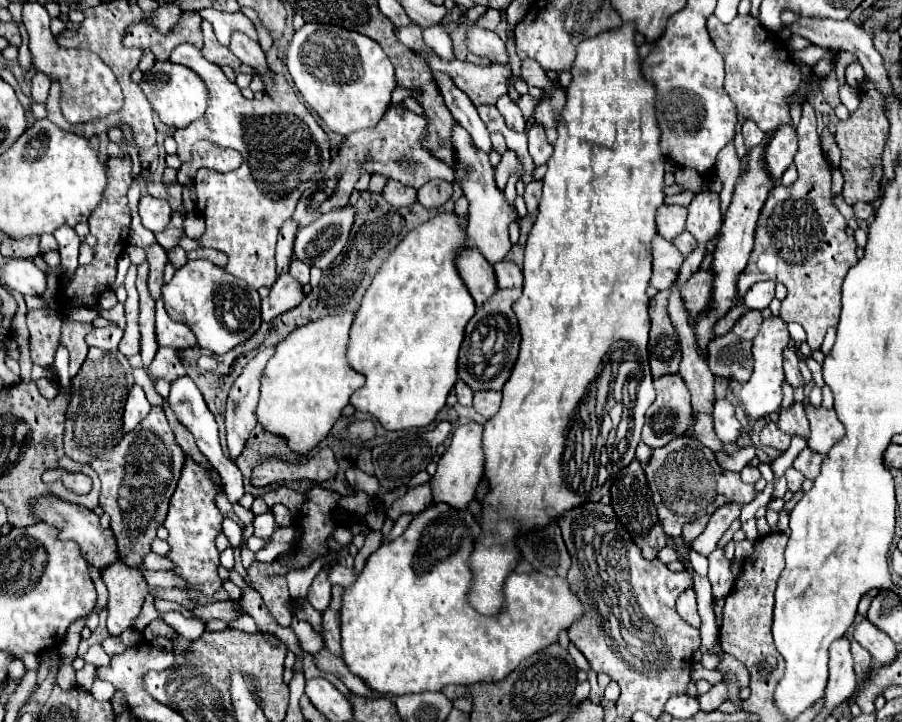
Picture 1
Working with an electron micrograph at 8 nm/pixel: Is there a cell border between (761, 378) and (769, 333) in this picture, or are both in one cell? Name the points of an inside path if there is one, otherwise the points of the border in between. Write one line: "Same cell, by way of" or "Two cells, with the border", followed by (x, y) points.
Same cell, by way of (769, 356)

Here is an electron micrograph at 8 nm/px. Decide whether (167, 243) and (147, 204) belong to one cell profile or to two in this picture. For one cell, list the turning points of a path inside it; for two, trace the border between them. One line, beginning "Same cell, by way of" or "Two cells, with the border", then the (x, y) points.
Two cells, with the border (155, 234), (158, 231), (163, 231), (165, 228), (167, 228), (173, 212)

